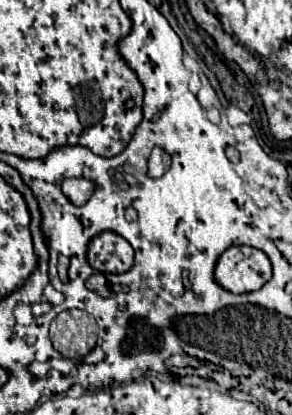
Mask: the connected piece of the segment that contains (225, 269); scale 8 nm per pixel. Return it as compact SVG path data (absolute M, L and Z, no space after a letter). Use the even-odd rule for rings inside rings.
M235 245L219 257L215 279L231 293L257 291L271 279L271 261L261 249Z

